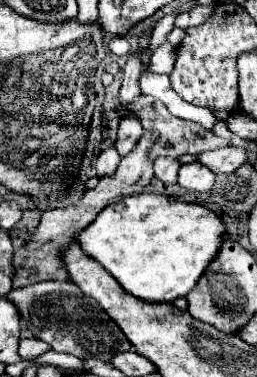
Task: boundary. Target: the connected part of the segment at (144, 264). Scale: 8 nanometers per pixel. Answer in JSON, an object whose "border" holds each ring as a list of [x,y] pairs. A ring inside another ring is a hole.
{"border":[[[142,192],[110,202],[94,222],[76,234],[74,242],[78,242],[90,258],[100,262],[134,298],[140,298],[144,302],[172,302],[180,296],[186,296],[188,290],[196,286],[196,278],[204,274],[204,266],[208,266],[208,262],[216,256],[216,250],[220,250],[224,232],[226,230],[222,220],[200,204],[170,202],[168,196]]]}

